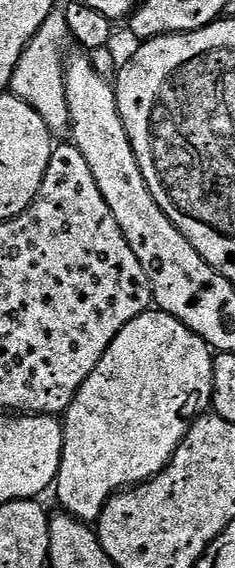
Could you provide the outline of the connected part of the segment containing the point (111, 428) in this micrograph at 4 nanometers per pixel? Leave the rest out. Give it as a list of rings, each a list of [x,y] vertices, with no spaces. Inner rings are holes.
[[[150,309],[144,311],[142,315],[137,315],[115,336],[111,345],[103,353],[99,365],[95,365],[95,369],[87,377],[87,381],[77,390],[73,404],[63,415],[63,449],[61,450],[61,464],[55,480],[55,492],[57,491],[57,499],[61,502],[60,510],[64,514],[71,515],[74,519],[80,519],[83,523],[96,524],[112,495],[122,489],[136,487],[139,483],[149,482],[154,475],[158,475],[170,463],[173,454],[179,449],[183,437],[189,431],[190,423],[212,404],[214,358],[213,348],[203,341],[203,337],[191,333],[191,329],[187,329],[187,325],[183,325],[183,321],[171,317],[160,309]]]

